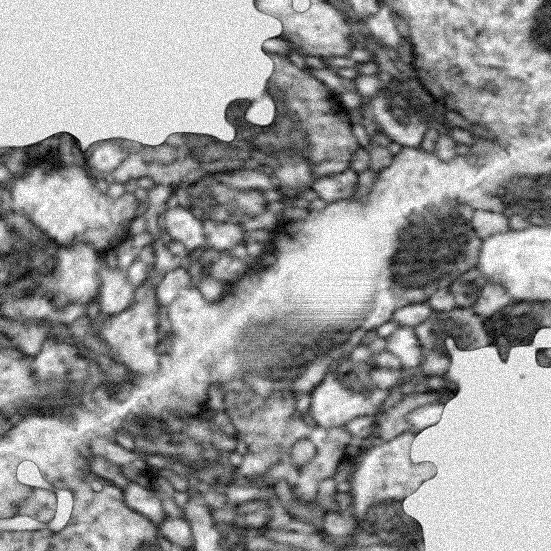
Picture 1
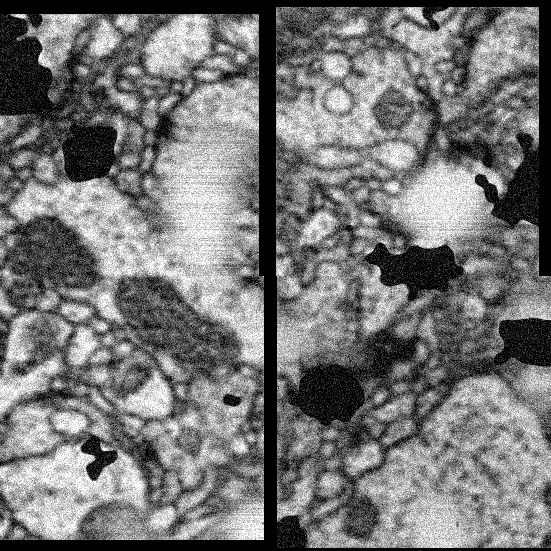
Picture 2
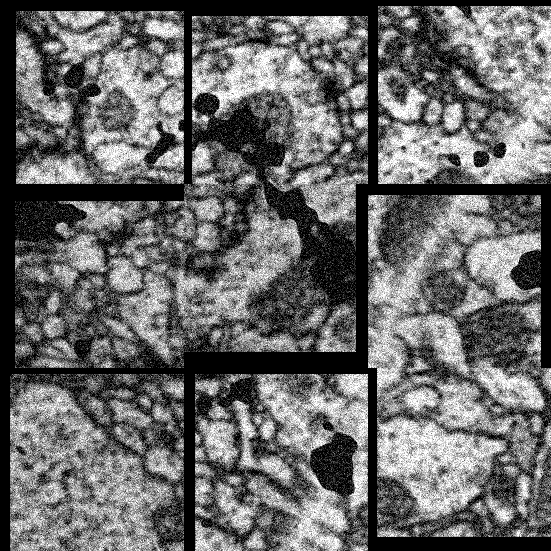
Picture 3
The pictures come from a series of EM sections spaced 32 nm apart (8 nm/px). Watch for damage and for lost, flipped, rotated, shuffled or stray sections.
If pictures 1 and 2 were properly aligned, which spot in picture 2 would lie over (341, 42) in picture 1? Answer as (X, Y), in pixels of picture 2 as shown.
(152, 62)

